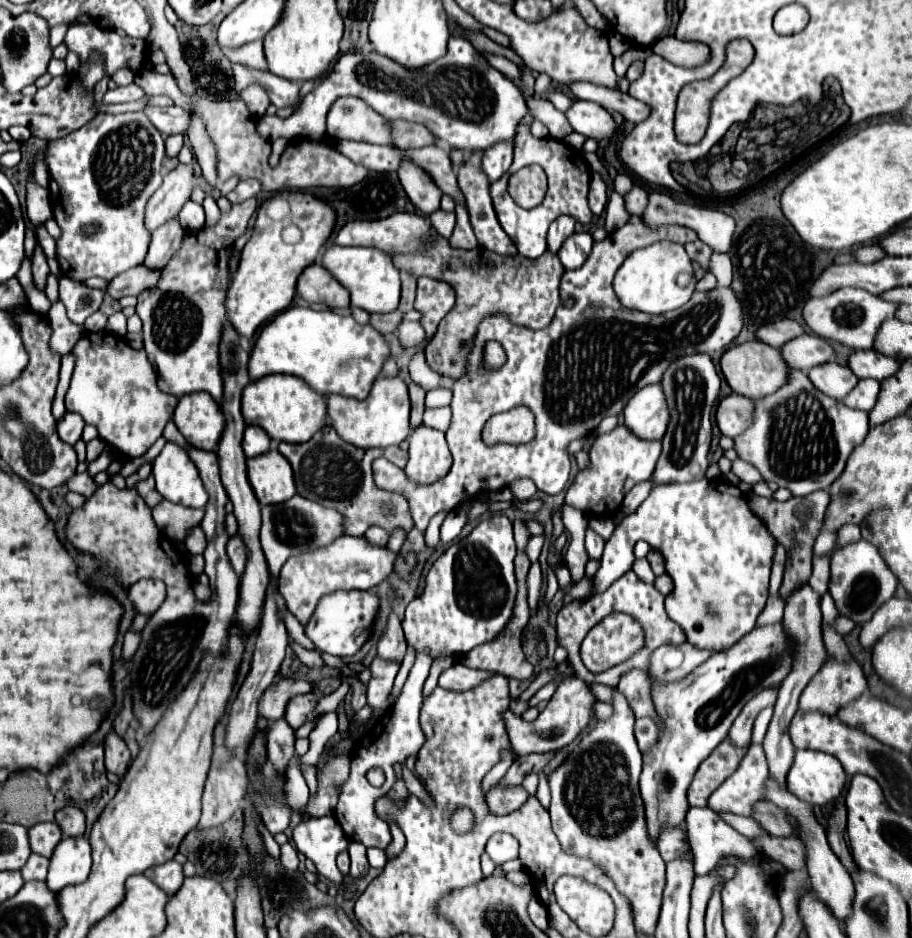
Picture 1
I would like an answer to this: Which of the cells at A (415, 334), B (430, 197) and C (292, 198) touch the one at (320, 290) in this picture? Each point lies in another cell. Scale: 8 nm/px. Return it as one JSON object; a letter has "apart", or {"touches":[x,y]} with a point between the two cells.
{"A":"apart","B":"apart","C":{"touches":[299,276]}}

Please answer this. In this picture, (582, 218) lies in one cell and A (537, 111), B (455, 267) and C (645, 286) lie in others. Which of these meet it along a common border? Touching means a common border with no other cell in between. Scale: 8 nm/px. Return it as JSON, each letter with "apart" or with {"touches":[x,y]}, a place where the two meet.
{"A":{"touches":[555,137]},"B":{"touches":[532,259]},"C":"apart"}

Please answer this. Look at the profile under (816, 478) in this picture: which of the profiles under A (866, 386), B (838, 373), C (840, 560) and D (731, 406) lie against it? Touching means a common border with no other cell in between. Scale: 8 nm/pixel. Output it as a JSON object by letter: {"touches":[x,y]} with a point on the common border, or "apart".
{"A":{"touches":[854,408]},"B":{"touches":[822,391]},"C":"apart","D":{"touches":[751,424]}}

